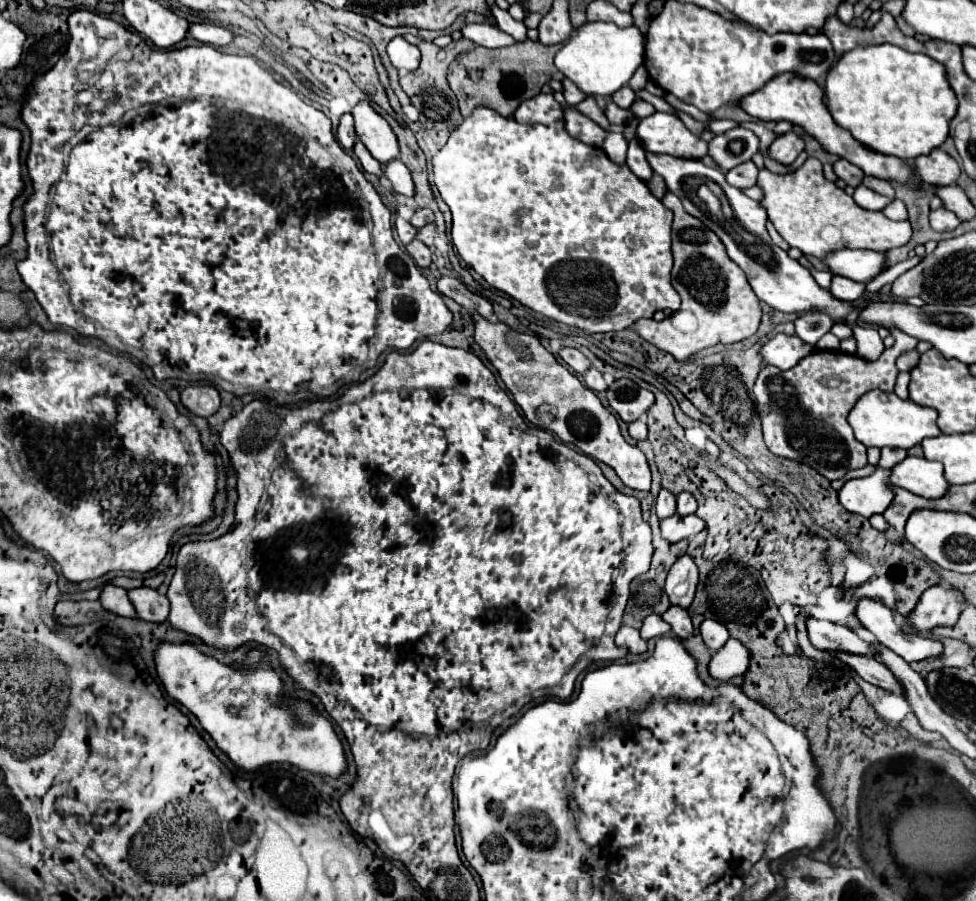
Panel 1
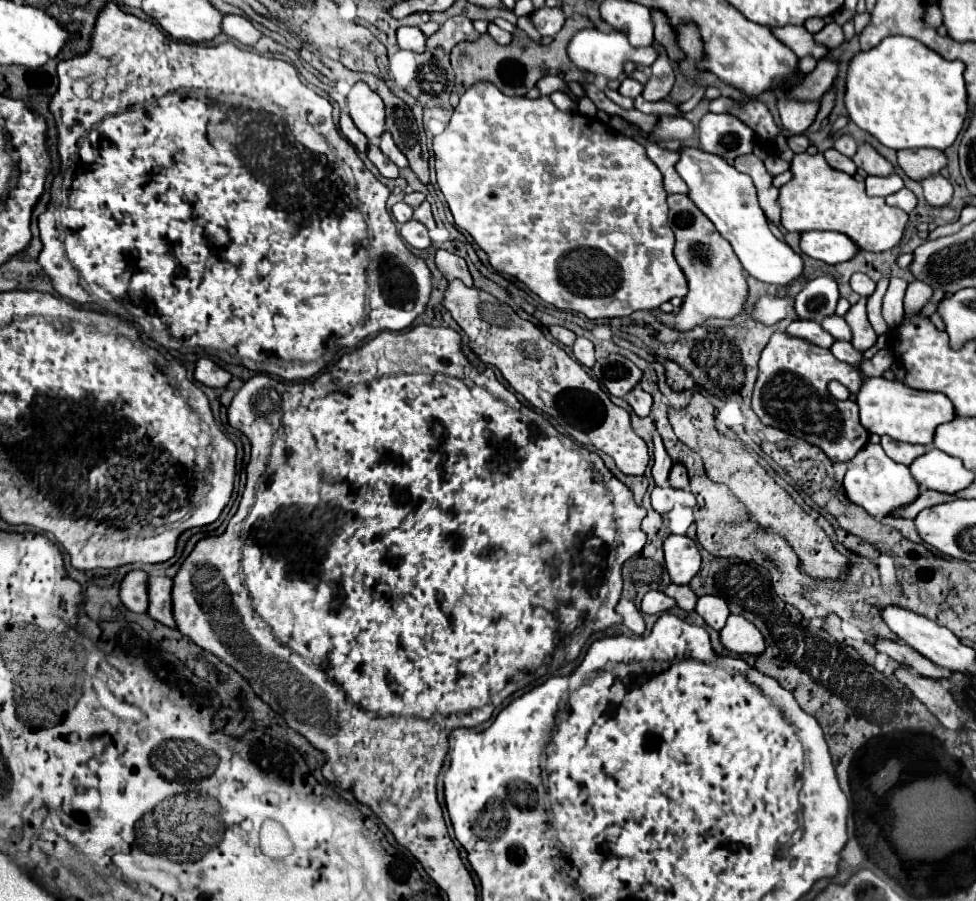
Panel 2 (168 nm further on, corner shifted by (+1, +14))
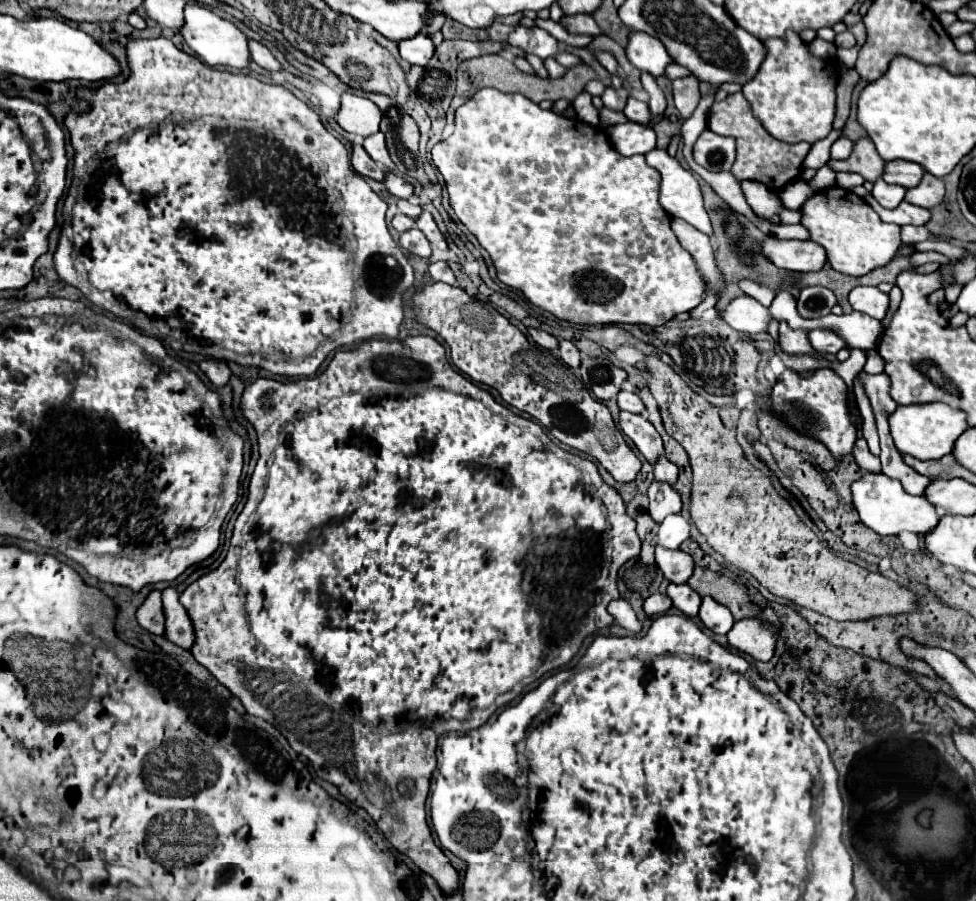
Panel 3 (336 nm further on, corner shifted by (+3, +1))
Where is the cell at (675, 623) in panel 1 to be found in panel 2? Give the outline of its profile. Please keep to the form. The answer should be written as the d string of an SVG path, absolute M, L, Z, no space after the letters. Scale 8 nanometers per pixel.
M671 583L671 585L665 589L665 593L667 593L669 597L673 597L681 609L685 609L685 611L693 611L693 609L695 609L697 595L691 591L689 585L675 585L675 583Z

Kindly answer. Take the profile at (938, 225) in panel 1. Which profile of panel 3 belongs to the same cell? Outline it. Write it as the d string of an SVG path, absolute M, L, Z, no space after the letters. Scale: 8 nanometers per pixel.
M925 174L919 186L907 190L905 200L909 204L921 206L921 208L935 208L935 206L939 206L943 202L943 196L945 196L943 180L935 178L933 174Z

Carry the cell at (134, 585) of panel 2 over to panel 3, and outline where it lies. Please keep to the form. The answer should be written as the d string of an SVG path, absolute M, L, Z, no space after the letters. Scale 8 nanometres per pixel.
M151 590L149 596L143 600L143 604L137 608L135 612L137 622L153 632L153 634L163 634L163 608L161 608L161 592L159 590Z

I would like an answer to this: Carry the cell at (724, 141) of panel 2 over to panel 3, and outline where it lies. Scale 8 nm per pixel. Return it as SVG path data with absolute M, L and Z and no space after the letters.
M709 128L703 130L703 134L697 138L693 146L693 158L697 164L711 172L723 172L731 170L735 162L735 138L719 136L711 132Z

